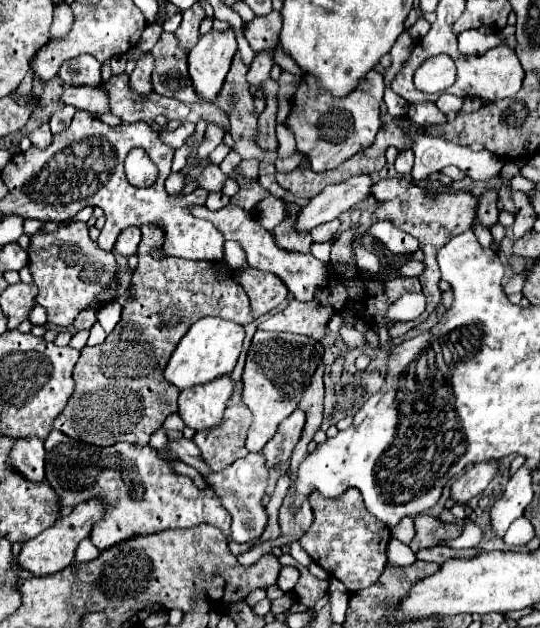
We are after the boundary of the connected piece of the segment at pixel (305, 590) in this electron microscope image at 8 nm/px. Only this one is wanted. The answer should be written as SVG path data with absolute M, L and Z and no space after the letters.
M297 567L301 571L301 579L295 585L295 601L307 605L309 609L315 607L315 603L327 593L327 581L321 581L309 573L307 567Z

